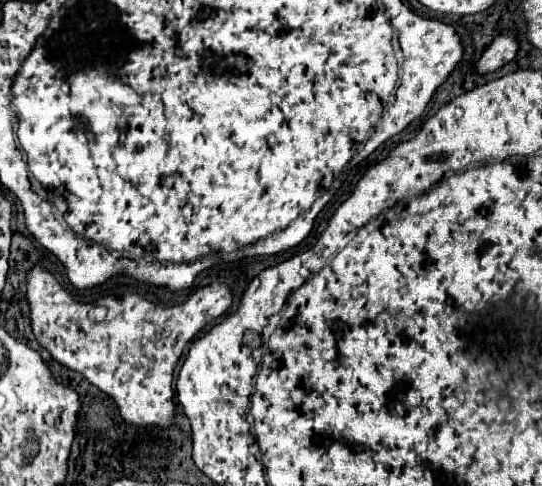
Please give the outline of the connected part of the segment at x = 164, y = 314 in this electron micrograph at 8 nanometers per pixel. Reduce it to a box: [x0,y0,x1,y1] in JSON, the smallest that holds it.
[28,265,232,427]

